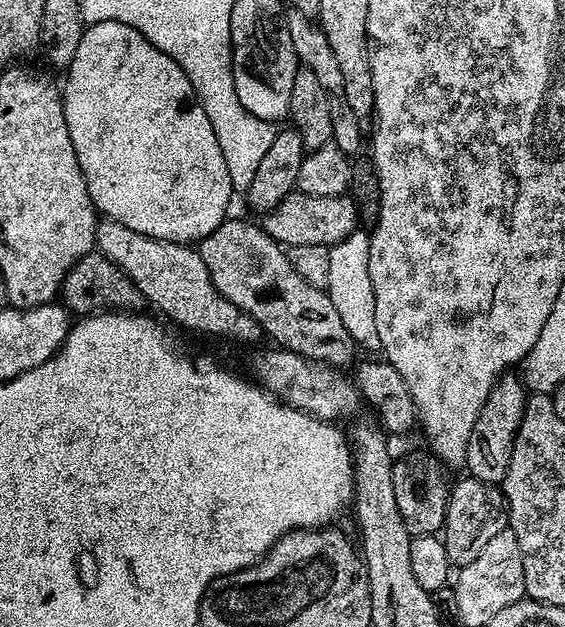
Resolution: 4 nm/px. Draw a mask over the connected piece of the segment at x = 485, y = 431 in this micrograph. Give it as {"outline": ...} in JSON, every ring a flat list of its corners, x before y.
{"outline":[[513,373,503,374,491,389,490,395,482,405,477,422,470,433,466,447,466,463,464,468,468,476,485,482,487,485,502,484,507,474,512,447,515,443,516,431,526,409,527,389,522,380]]}

